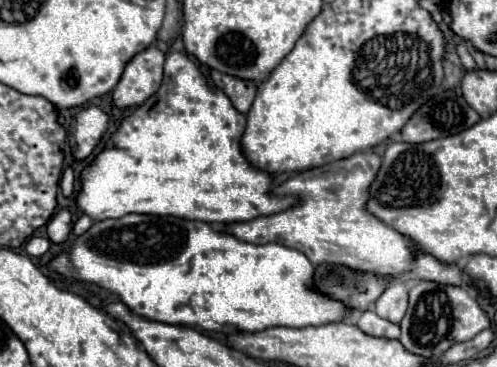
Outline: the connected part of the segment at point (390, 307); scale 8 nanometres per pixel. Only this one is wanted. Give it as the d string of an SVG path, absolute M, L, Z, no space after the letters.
M393 280L393 284L383 292L383 296L375 302L377 316L399 324L407 310L407 286L401 280Z

